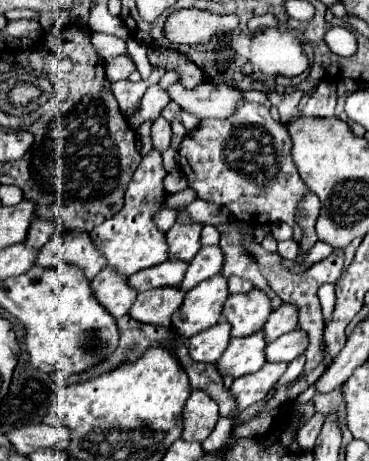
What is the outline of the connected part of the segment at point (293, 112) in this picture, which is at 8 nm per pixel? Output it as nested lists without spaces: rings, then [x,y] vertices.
[[[296,90],[296,92],[290,92],[290,94],[280,94],[280,92],[266,92],[268,100],[278,108],[280,112],[280,120],[282,122],[288,122],[288,120],[294,120],[300,112],[298,112],[298,102],[300,98],[304,96],[304,92]]]

